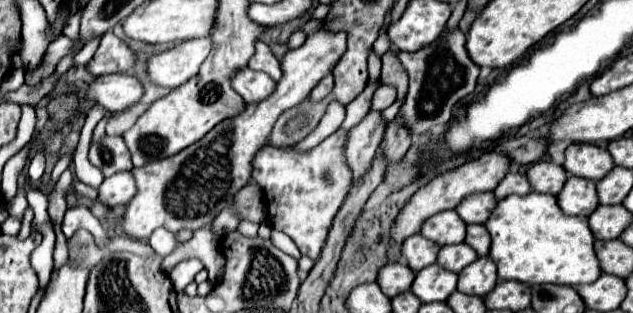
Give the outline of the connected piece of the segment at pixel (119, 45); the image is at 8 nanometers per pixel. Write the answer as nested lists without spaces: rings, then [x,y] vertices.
[[[106,32],[102,36],[102,42],[94,54],[94,58],[88,62],[88,70],[94,76],[112,74],[112,72],[128,72],[132,70],[136,62],[136,52],[118,36],[112,32]]]

